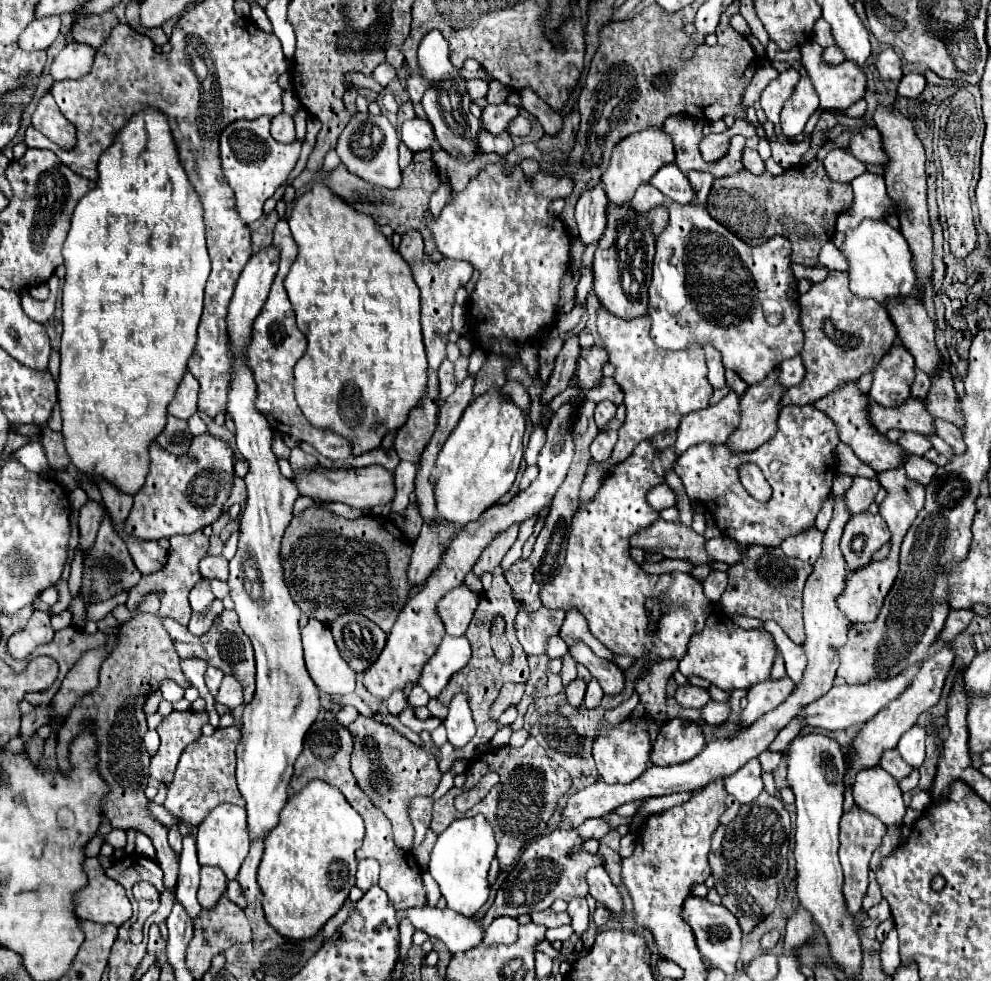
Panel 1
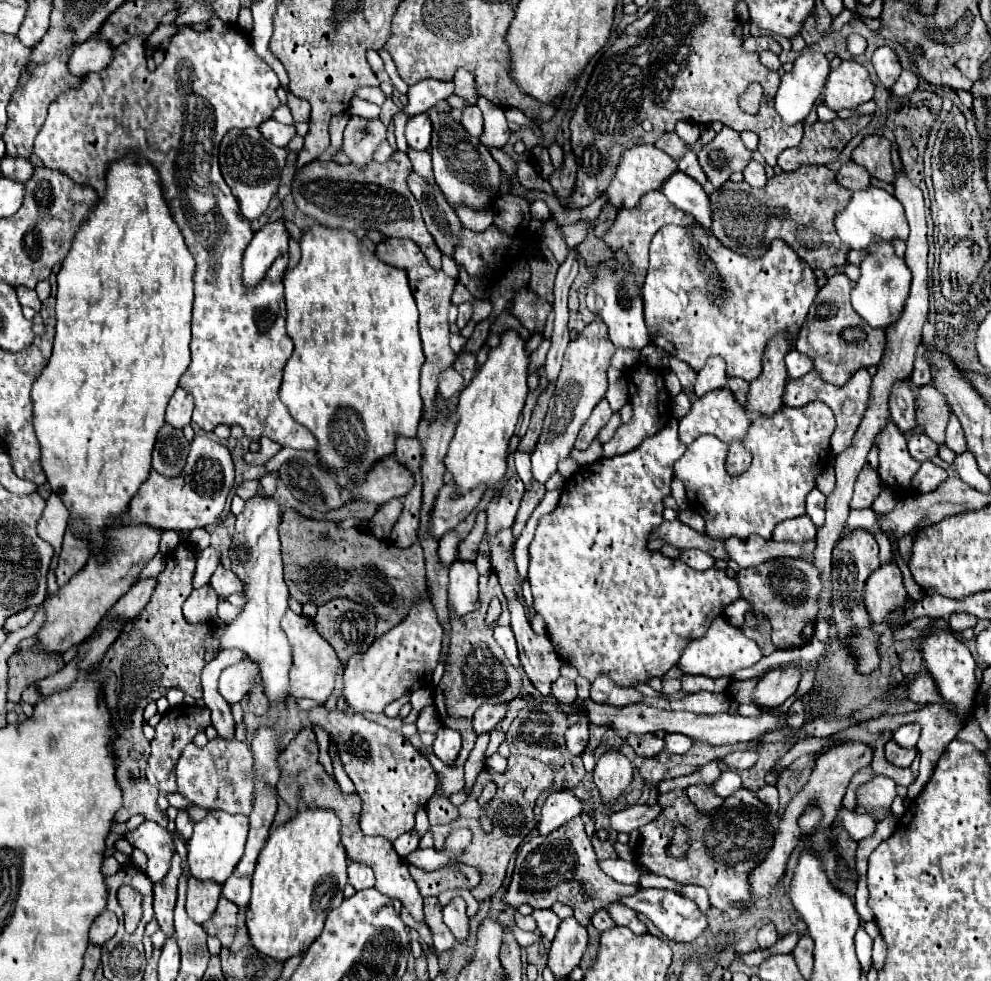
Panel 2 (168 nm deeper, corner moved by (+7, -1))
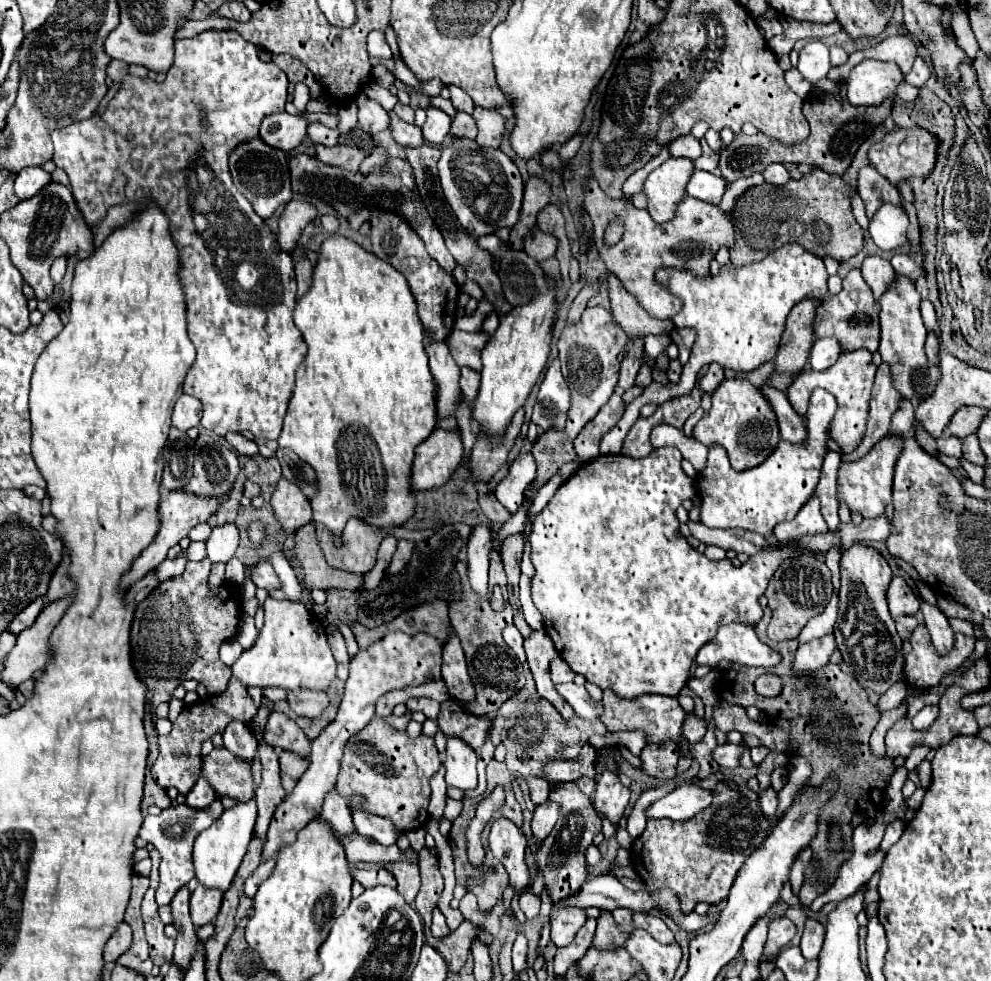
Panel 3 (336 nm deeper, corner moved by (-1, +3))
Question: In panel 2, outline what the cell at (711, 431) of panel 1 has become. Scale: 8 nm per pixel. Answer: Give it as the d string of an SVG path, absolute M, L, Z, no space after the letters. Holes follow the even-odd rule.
M722 387L722 389L708 391L706 395L702 395L700 399L696 399L692 403L690 413L680 419L678 437L686 445L690 445L694 439L698 439L704 433L718 437L720 441L724 441L728 445L728 455L726 455L728 473L738 475L738 473L744 473L750 467L750 461L752 461L752 453L742 445L742 439L748 433L748 425L750 425L750 417L746 415L744 407L738 405L738 401L734 399L734 395L728 387Z

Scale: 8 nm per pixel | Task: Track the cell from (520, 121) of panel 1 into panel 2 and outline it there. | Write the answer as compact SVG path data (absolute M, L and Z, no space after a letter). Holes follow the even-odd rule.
M484 97L478 99L478 107L480 107L482 119L484 119L484 131L480 135L480 143L486 147L502 149L510 137L504 109L500 109L498 105L492 105L490 101L484 101Z

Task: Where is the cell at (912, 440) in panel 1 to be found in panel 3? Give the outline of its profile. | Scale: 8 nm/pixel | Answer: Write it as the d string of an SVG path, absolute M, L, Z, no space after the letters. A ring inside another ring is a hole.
M944 435L940 439L936 439L936 445L938 445L938 451L944 453L944 455L950 455L950 457L962 457L962 443L960 439L952 437L952 435Z

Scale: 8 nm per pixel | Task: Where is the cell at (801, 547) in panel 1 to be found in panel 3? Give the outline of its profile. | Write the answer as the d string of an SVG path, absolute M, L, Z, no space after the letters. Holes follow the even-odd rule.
M812 497L792 521L776 525L772 533L780 541L788 541L788 539L794 539L794 537L800 537L806 533L824 533L824 531L828 531L828 525L820 513L820 501L816 501L816 497Z

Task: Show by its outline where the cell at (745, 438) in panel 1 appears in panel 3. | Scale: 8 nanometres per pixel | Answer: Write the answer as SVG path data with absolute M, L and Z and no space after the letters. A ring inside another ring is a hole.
M808 299L808 301L800 301L790 311L780 347L774 357L774 373L798 375L804 369L812 341L814 341L812 321L814 321L818 305L820 305L818 301Z

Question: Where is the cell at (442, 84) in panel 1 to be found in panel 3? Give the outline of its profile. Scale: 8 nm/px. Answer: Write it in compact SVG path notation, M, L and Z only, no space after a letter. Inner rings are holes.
M450 137L450 143L442 147L438 173L444 197L466 231L480 237L500 227L516 225L522 207L524 181L518 167L506 153L500 149L480 149L474 141Z

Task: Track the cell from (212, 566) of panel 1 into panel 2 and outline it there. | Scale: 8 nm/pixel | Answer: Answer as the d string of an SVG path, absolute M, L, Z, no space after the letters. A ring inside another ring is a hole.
M220 565L220 567L216 569L216 573L212 575L210 583L212 583L212 587L214 587L214 591L218 593L220 599L222 599L222 597L228 597L228 595L232 595L232 593L242 593L244 587L246 587L246 585L238 579L236 573L226 571L222 565Z

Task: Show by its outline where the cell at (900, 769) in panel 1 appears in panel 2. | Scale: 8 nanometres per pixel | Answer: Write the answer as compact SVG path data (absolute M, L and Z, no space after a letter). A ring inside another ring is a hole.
M894 739L886 743L884 751L886 751L886 759L888 759L890 763L894 763L896 767L910 767L912 761L914 761L914 757L916 757L916 753L918 753L916 747L912 747L912 749L900 747L900 745L896 745Z

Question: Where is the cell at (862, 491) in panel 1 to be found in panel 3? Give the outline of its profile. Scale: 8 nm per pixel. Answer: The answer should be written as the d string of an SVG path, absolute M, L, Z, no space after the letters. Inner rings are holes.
M884 437L872 447L872 453L854 463L842 463L838 469L838 497L844 499L850 511L862 513L862 517L878 517L892 501L892 475L894 463L902 451L902 437Z

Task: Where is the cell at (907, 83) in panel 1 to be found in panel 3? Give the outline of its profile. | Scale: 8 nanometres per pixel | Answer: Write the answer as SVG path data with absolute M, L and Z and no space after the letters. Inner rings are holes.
M916 57L912 71L906 75L906 83L914 85L914 87L922 87L922 85L928 81L928 77L930 77L928 63L926 63L922 57Z

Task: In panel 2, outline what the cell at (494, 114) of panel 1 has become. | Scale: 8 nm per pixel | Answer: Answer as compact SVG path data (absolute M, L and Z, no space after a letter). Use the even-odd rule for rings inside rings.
M466 107L466 109L462 109L462 121L460 121L460 125L468 131L470 137L480 137L480 133L482 133L480 109L478 107Z

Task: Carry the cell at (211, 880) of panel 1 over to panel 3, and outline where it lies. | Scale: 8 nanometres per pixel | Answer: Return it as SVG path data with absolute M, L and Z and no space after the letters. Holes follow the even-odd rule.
M198 885L190 897L190 915L196 927L212 923L220 911L224 891Z

